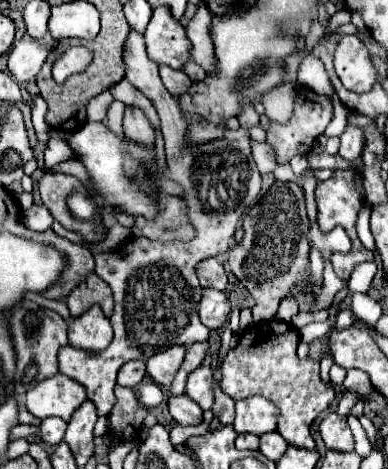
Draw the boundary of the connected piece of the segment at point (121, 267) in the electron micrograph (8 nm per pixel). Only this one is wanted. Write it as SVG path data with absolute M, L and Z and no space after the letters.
M129 32L127 42L125 42L125 52L123 52L123 60L125 60L125 78L137 88L141 90L155 106L159 120L161 120L161 132L165 138L165 154L167 154L167 164L169 164L169 176L171 180L175 180L177 184L181 184L187 192L185 200L189 204L189 218L191 224L195 226L197 234L191 242L153 242L149 238L131 238L127 244L109 250L109 252L97 252L95 256L95 274L107 282L113 290L114 310L111 316L111 326L113 326L113 342L109 344L107 350L99 352L85 352L73 346L65 346L59 350L59 372L69 376L71 380L79 382L85 390L87 390L87 400L91 400L97 408L97 416L107 416L115 404L115 396L113 396L113 388L115 388L115 378L119 368L129 362L129 360L149 360L153 354L167 350L169 346L181 344L185 348L189 348L195 342L203 342L209 338L209 328L201 324L197 308L199 308L199 300L201 300L201 284L195 276L195 264L217 256L217 254L225 254L229 250L233 232L241 220L241 216L247 212L247 208L251 206L251 202L257 198L259 190L261 190L261 174L255 166L255 160L251 156L251 138L249 138L249 130L253 126L259 124L259 114L255 112L253 106L245 106L247 110L243 112L243 116L239 118L241 126L239 130L229 130L225 134L223 140L215 140L203 146L195 146L189 148L185 142L185 134L187 134L187 118L183 118L183 114L179 112L179 104L171 98L171 94L165 90L161 78L159 78L159 66L149 60L147 52L145 52L145 40L143 34L139 32Z

